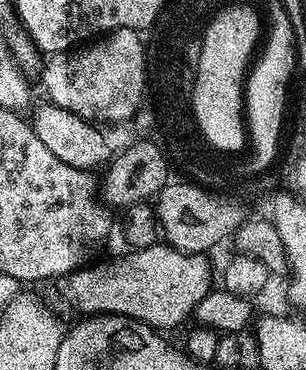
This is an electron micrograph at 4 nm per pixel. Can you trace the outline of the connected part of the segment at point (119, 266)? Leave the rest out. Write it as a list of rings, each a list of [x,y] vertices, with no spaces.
[[[163,242],[128,251],[128,256],[104,268],[80,267],[62,277],[63,296],[80,317],[131,316],[156,330],[164,330],[182,316],[190,317],[195,307],[212,291],[211,264],[208,257],[182,252]]]

